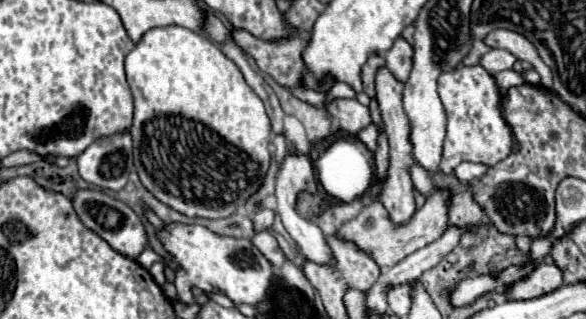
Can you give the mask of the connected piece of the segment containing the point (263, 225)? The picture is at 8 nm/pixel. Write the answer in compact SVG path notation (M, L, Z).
M263 206L261 210L257 210L257 214L253 216L255 232L261 232L261 230L267 230L267 228L271 228L271 224L273 224L273 218L275 218L275 212L273 212L273 208L267 208L267 206Z

